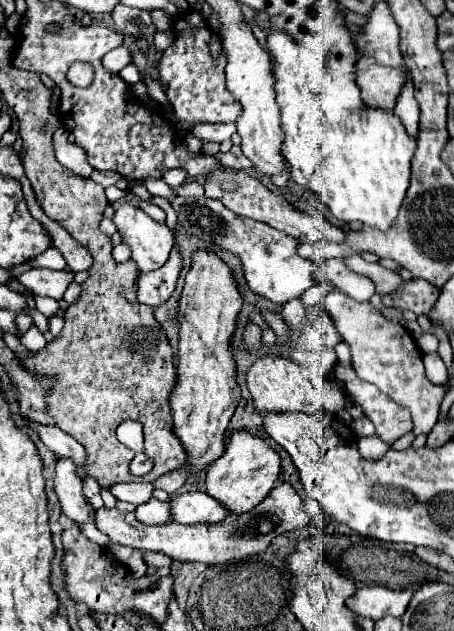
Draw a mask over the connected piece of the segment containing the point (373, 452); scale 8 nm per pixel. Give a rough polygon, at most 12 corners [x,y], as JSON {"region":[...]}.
{"region":[[378,435],[358,439],[360,453],[378,459],[388,445]]}

